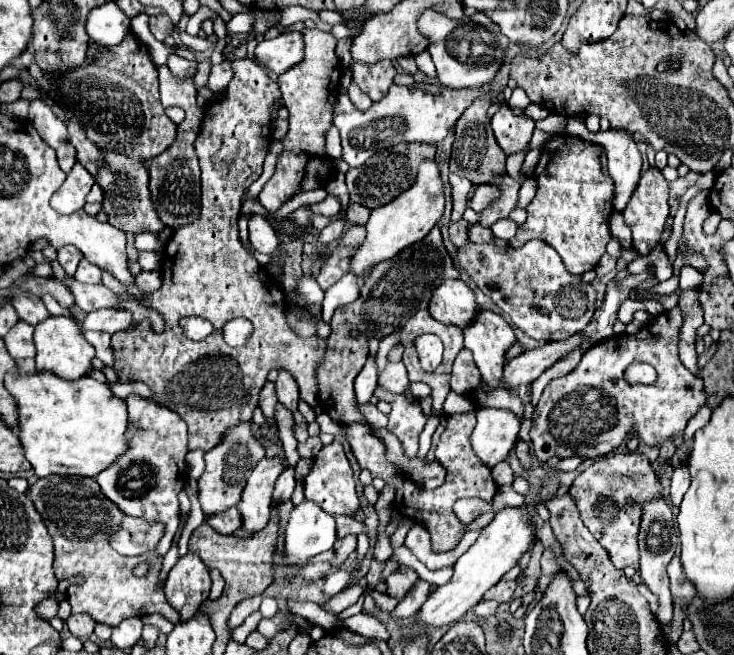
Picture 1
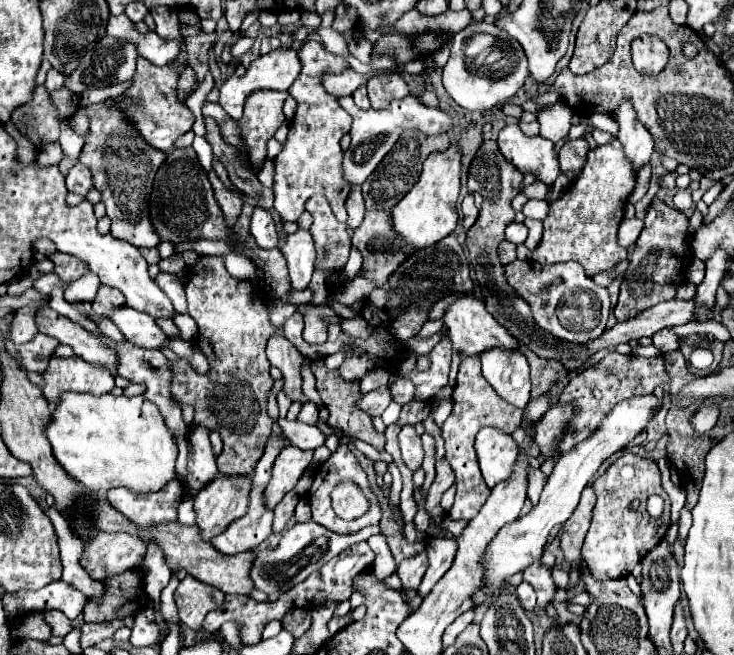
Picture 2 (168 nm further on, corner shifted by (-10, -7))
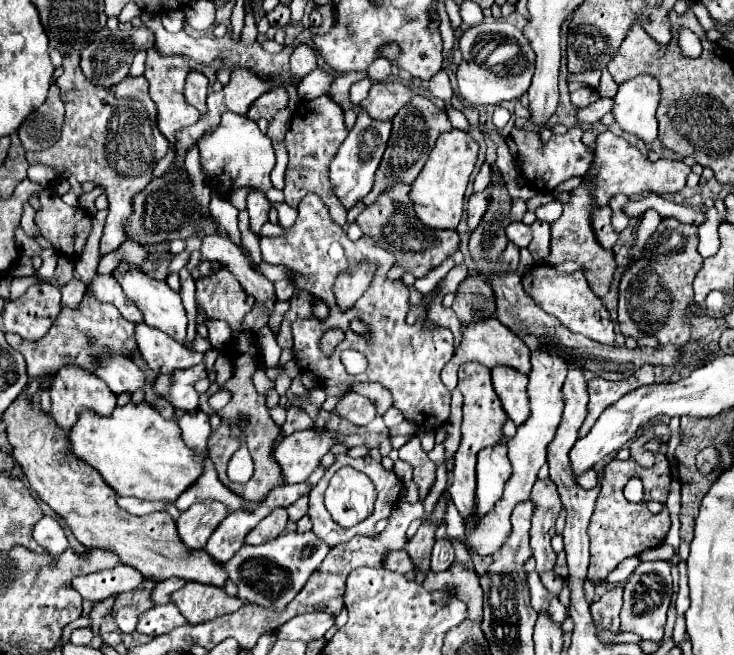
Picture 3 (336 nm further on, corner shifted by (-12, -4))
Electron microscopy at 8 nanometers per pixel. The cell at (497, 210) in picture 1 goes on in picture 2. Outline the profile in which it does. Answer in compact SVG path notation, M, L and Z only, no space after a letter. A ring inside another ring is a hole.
M530 199L530 201L526 201L526 205L522 207L522 213L524 213L524 217L530 217L530 219L544 219L546 213L548 213L548 203L546 203L546 201Z

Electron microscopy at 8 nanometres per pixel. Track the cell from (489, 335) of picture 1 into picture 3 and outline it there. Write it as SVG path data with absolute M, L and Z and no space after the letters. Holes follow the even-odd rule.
M494 368L492 382L508 418L516 426L524 424L530 416L530 402L526 394L528 376L514 372L514 368Z

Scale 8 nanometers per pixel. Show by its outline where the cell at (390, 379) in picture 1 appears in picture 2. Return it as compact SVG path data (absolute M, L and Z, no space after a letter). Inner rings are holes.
M378 387L370 393L366 393L358 401L358 407L362 407L362 411L366 411L370 417L376 417L376 415L382 415L382 411L390 405L390 401L392 401L390 387Z

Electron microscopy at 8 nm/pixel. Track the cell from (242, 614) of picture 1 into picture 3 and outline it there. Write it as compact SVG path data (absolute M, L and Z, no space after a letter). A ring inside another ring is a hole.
M168 602L168 604L162 604L162 606L154 606L152 610L146 612L144 618L140 618L140 624L138 624L138 632L140 634L148 634L148 636L160 636L160 634L166 634L178 626L184 626L186 620L184 616L178 612L178 608Z

